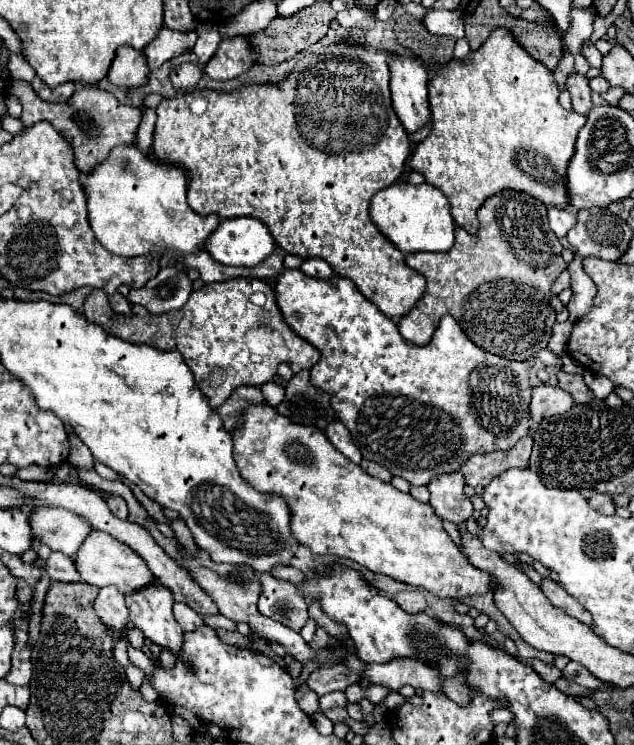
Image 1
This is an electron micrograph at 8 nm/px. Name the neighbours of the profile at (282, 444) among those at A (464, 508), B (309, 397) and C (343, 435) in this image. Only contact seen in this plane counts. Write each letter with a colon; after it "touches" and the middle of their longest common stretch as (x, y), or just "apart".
A: touches (435, 512)
B: touches (297, 423)
C: touches (338, 449)

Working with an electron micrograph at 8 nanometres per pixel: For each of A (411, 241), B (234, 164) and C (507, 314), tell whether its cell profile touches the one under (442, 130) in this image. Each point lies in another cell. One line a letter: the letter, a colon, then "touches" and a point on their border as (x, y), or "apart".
A: touches (446, 198)
B: touches (410, 155)
C: touches (492, 196)

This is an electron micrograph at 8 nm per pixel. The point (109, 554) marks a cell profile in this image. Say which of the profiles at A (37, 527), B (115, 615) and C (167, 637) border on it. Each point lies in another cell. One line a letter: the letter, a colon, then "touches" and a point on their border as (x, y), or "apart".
A: touches (82, 543)
B: touches (114, 586)
C: touches (140, 588)

